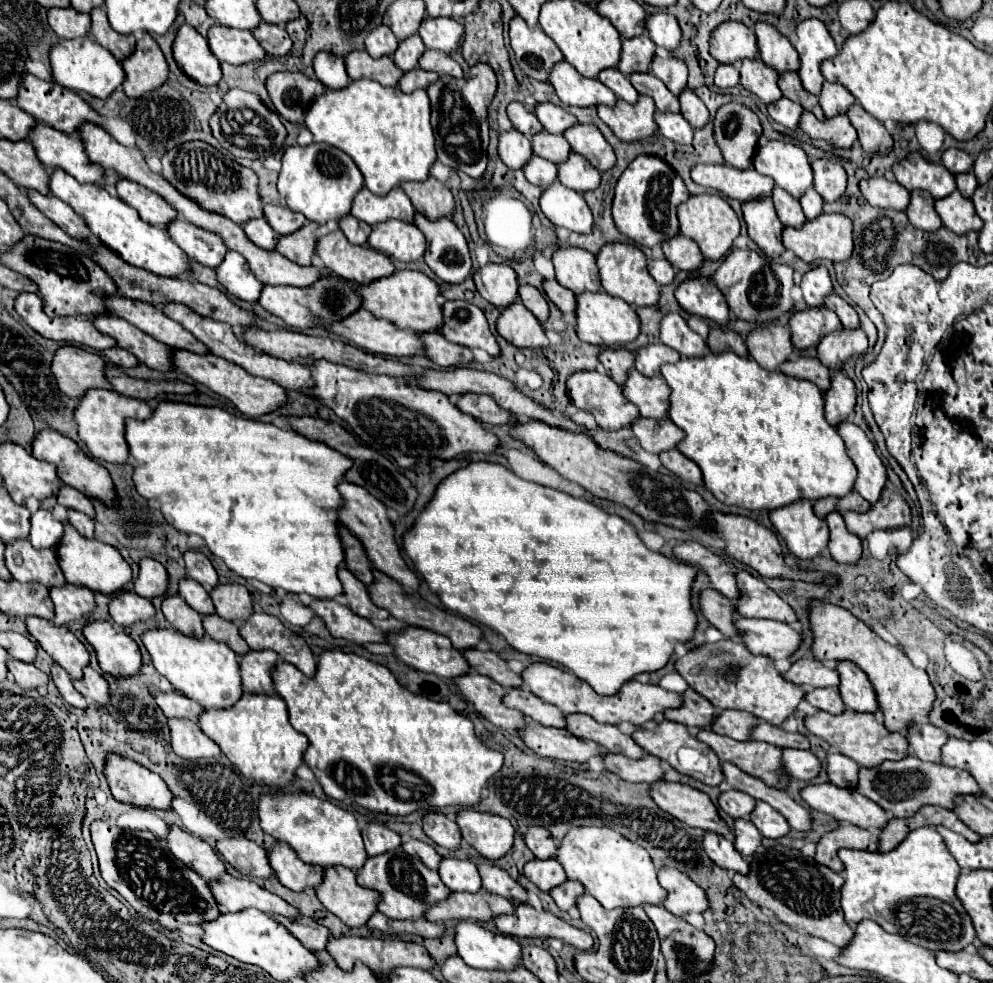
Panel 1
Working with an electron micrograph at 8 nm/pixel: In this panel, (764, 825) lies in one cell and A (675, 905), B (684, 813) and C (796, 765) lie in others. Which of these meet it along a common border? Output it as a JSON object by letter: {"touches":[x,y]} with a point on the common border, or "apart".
{"A":"apart","B":"apart","C":"apart"}

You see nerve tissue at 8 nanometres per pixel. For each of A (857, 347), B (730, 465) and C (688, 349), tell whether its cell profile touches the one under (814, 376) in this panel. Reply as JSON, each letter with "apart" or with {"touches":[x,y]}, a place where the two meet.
{"A":{"touches":[823,363]},"B":{"touches":[802,379]},"C":"apart"}

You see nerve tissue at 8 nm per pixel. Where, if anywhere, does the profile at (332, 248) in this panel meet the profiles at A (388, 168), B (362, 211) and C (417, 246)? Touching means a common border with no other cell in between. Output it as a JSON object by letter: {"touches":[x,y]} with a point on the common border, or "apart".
{"A":"apart","B":"apart","C":{"touches":[380,251]}}

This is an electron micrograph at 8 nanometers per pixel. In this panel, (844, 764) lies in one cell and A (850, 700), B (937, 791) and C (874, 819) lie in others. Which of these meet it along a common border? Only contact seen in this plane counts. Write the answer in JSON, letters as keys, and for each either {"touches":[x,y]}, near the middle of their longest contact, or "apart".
{"A":"apart","B":{"touches":[856,777]},"C":{"touches":[841,786]}}

